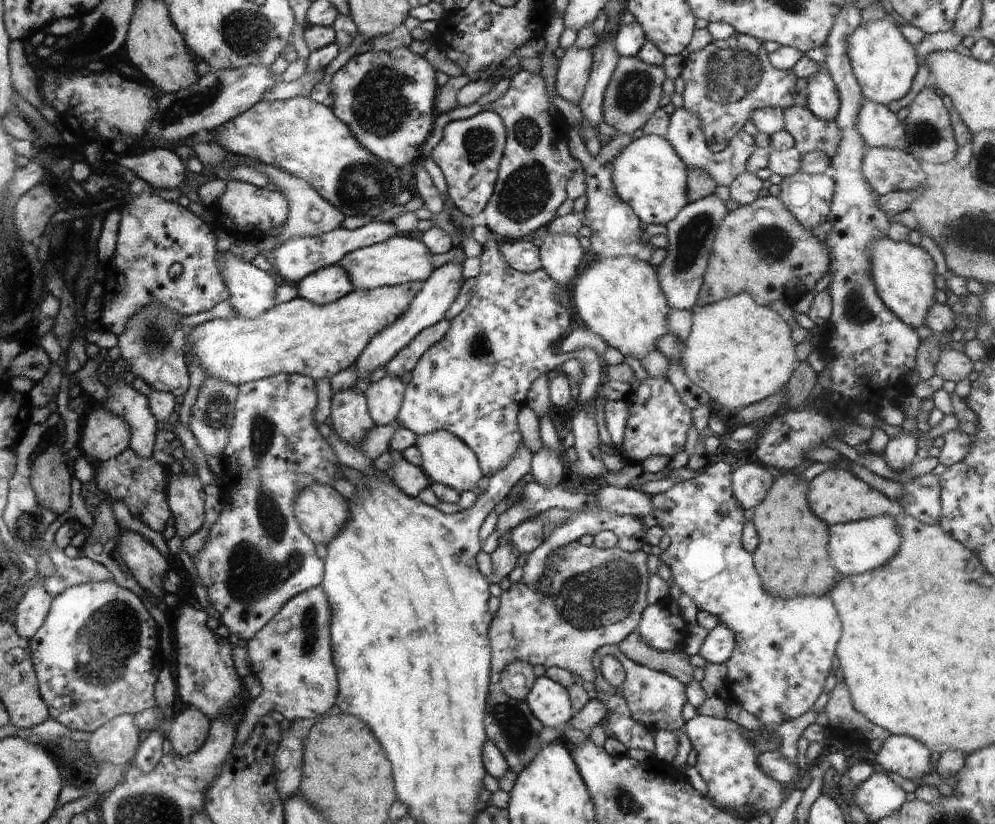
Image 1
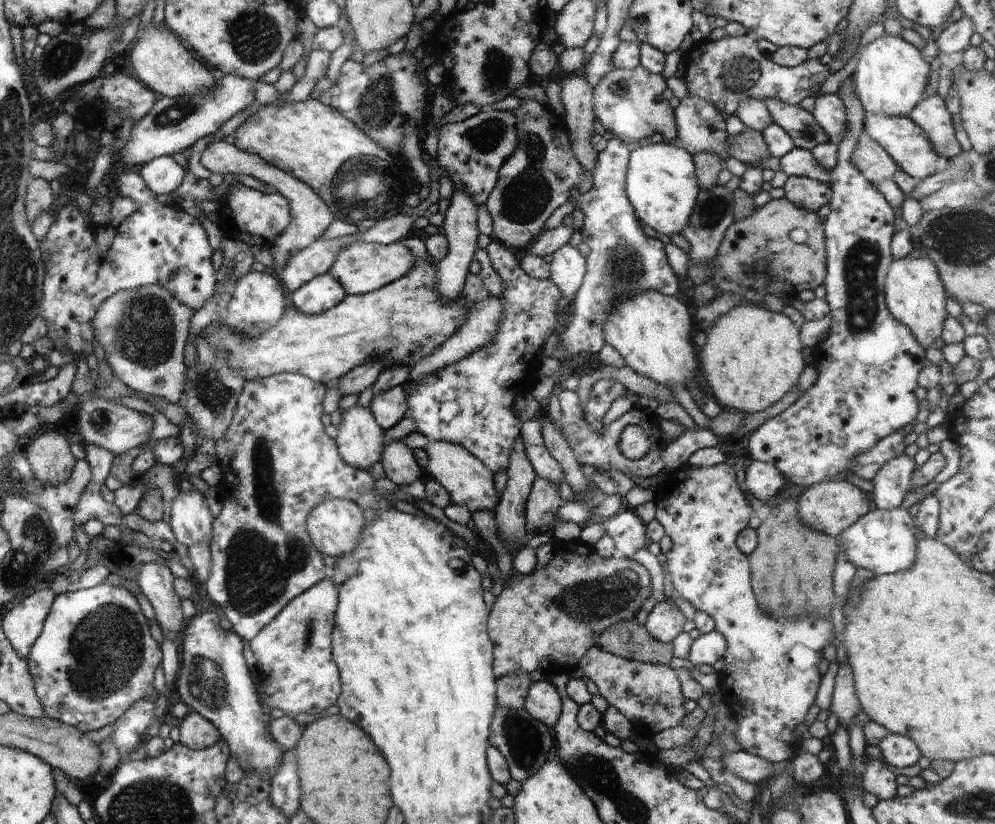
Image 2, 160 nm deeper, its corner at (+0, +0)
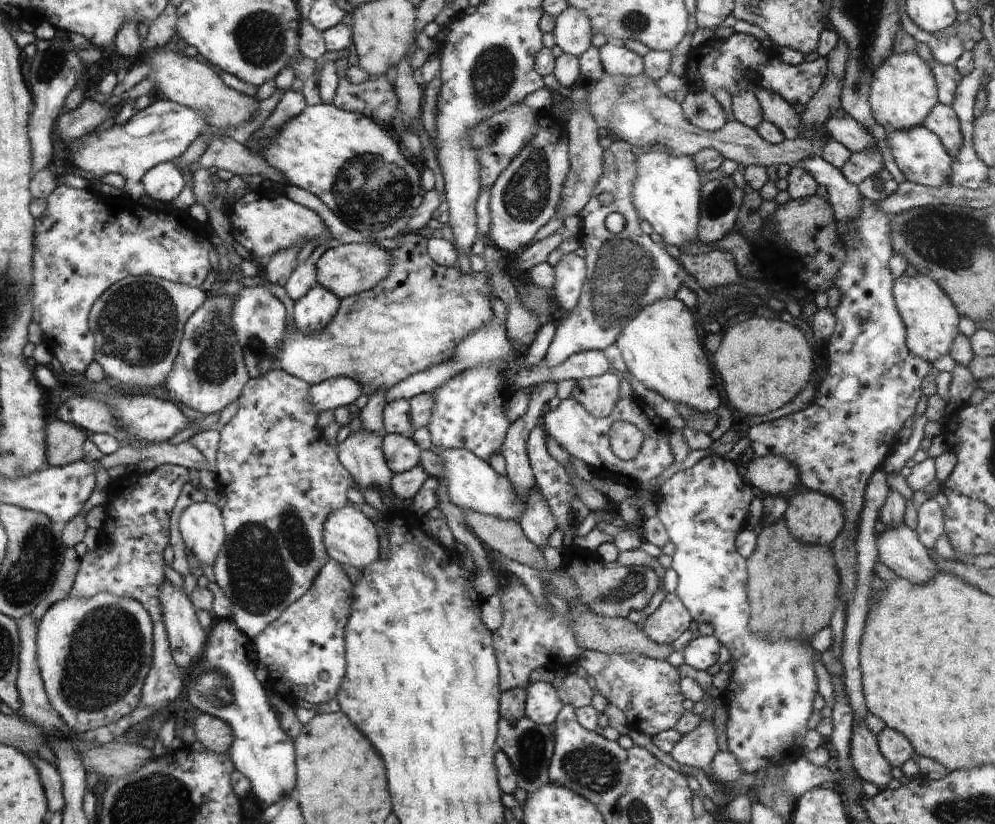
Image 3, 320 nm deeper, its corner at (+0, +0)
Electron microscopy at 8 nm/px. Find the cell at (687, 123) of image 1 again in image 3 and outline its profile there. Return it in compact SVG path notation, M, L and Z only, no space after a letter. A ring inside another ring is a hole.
M708 91L688 94L681 108L684 117L702 130L714 132L727 122L726 112Z

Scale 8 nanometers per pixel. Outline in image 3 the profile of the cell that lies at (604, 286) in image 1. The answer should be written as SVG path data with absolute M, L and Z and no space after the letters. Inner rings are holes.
M678 298L658 300L626 323L615 346L620 349L627 370L648 390L672 403L684 404L691 412L712 413L722 404L721 381L708 362L695 324L692 312Z

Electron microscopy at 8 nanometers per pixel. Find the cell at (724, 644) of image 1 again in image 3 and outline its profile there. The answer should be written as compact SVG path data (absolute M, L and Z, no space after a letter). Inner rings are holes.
M713 635L694 638L683 649L684 663L700 671L714 671L721 643Z

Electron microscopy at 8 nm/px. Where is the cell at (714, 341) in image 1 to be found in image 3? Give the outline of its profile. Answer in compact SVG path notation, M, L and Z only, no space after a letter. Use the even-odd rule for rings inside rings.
M762 317L740 322L722 334L714 366L734 410L748 416L765 415L792 401L815 374L813 352L798 327Z

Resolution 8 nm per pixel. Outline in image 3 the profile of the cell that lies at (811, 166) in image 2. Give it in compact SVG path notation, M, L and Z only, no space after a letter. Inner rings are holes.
M820 156L806 158L799 163L799 167L814 178L818 185L828 190L828 201L832 206L836 221L840 227L845 227L854 216L858 216L862 197L859 188L851 184L840 169L826 162Z

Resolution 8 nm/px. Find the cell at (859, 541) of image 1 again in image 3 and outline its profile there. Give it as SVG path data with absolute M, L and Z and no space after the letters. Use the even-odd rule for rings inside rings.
M907 524L880 525L877 536L878 562L912 584L924 584L936 573L935 561Z

